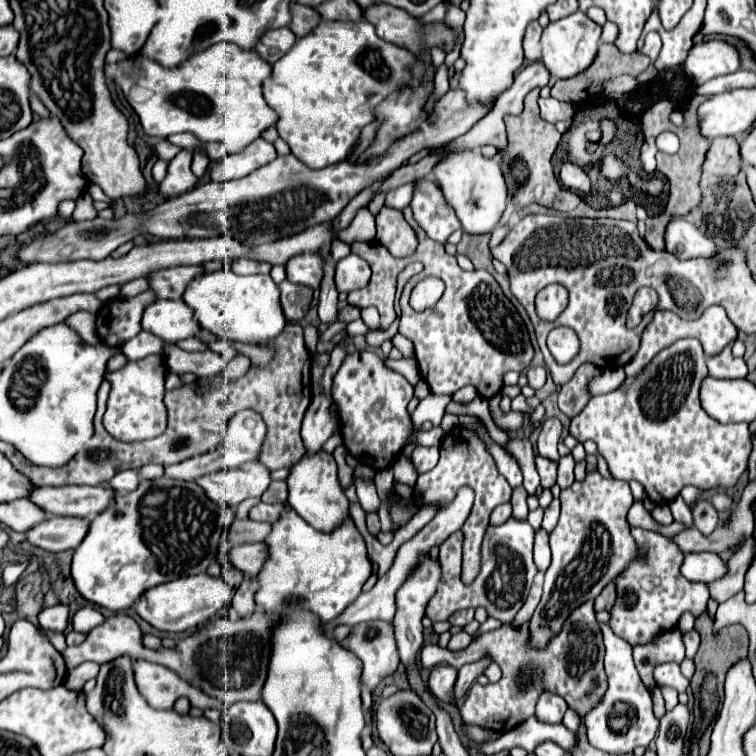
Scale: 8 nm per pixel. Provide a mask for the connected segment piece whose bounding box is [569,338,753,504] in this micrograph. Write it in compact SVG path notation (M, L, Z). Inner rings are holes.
M697 338L677 340L653 358L639 376L627 378L619 390L593 396L587 408L571 420L569 432L579 442L595 440L599 454L609 464L611 474L619 480L637 480L653 504L669 504L687 484L699 488L731 488L749 466L753 450L751 434L749 426L723 426L703 410L699 390L707 374L707 358L701 342Z

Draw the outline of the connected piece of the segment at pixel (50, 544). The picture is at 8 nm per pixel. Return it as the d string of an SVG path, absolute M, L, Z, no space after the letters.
M51 516L27 532L27 540L49 552L75 550L89 532L87 518L65 518Z

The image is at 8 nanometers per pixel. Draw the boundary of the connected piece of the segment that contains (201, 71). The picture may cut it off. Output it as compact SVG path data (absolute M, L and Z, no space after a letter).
M221 42L191 56L173 70L157 66L141 54L133 62L137 72L141 72L139 76L125 78L121 64L107 66L105 72L121 86L149 136L167 138L171 134L191 132L205 144L221 142L227 154L239 154L253 140L261 138L265 130L277 126L277 112L263 98L263 82L271 76L273 68L255 50L241 50L235 44Z

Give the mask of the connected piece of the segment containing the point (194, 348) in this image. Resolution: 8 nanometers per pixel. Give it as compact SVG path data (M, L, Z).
M197 338L181 340L181 342L179 342L179 348L187 350L187 352L203 352L203 350L209 350L209 346L207 346L207 344L203 344L203 342L201 342L201 340L197 340Z

